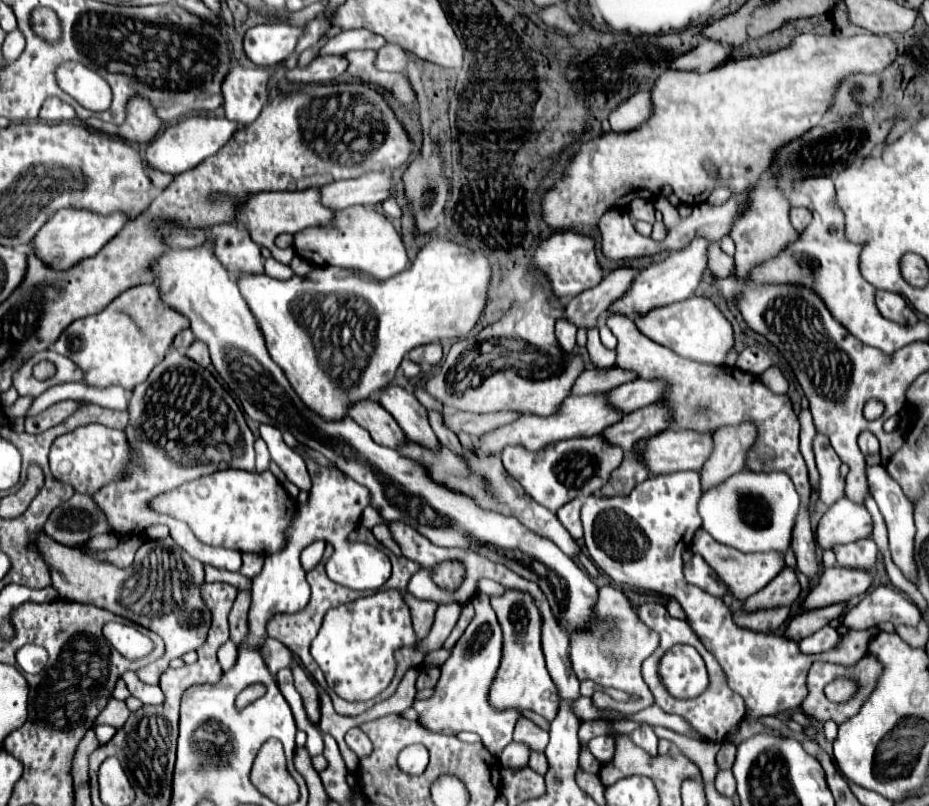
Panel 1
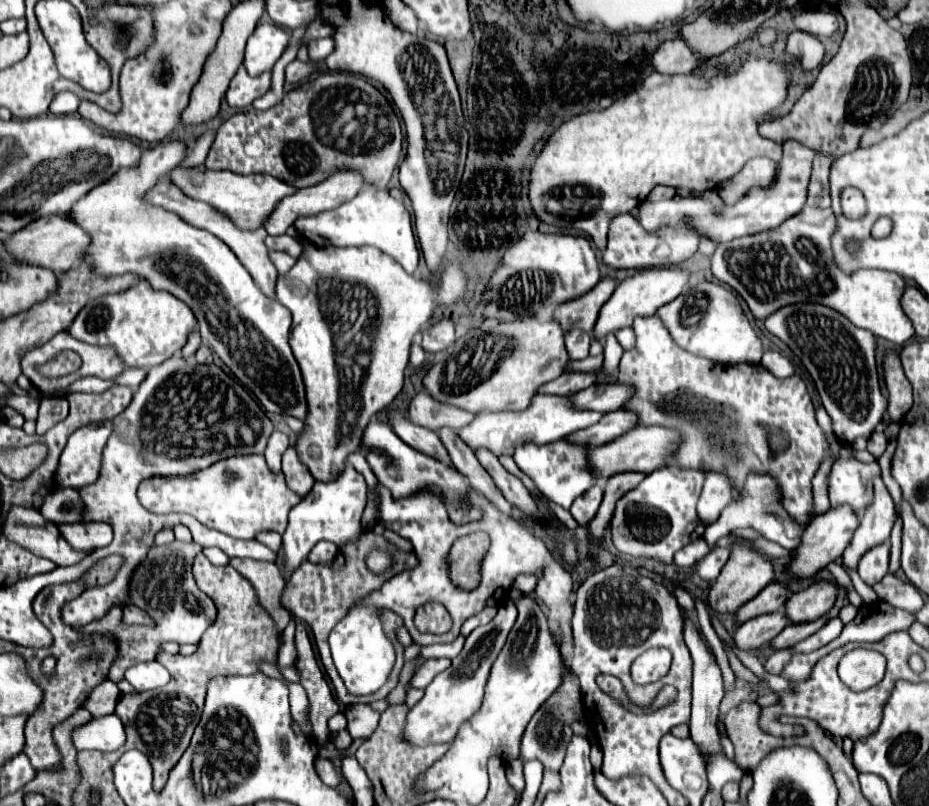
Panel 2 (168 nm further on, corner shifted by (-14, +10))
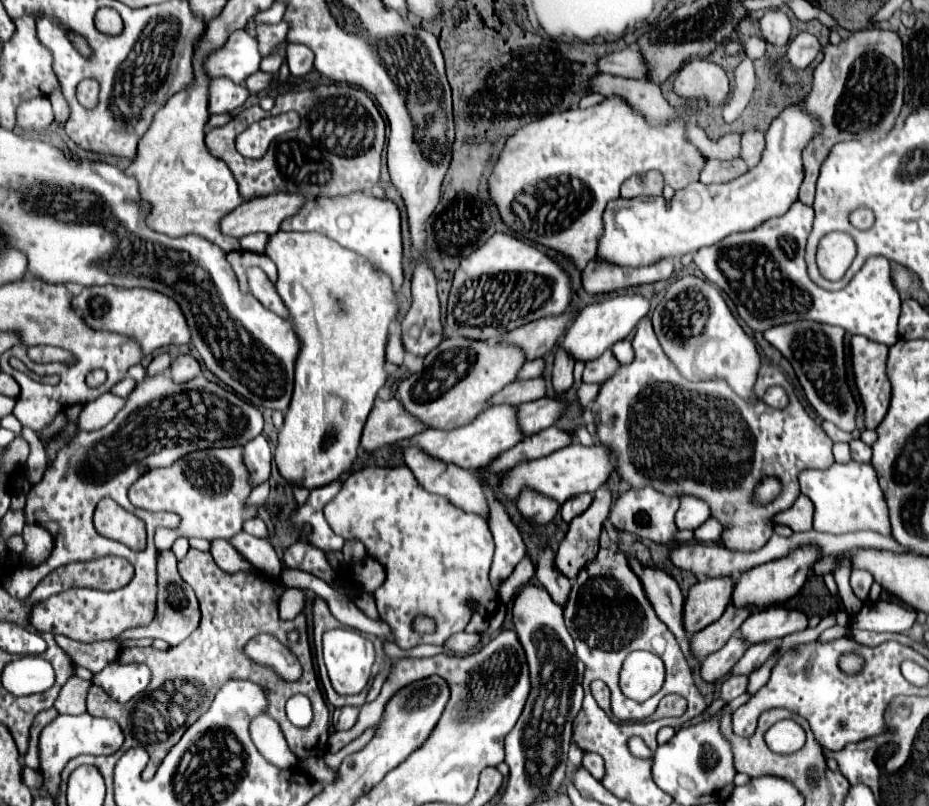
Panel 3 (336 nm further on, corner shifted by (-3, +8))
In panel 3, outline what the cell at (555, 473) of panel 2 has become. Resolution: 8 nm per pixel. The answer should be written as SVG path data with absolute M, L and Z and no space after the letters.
M523 489L519 495L519 511L533 525L545 527L551 523L559 507L559 501L553 501L551 497L545 497L533 489Z

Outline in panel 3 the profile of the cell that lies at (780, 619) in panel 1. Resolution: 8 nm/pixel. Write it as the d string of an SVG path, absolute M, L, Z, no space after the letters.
M735 633L719 651L705 657L701 665L701 677L709 683L725 677L733 669L733 665L743 657L745 651L747 651L747 643L743 641L741 633Z

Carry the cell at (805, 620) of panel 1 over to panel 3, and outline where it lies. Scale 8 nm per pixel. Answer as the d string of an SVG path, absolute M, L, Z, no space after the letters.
M765 641L765 643L757 643L757 645L751 645L745 655L737 661L737 665L733 667L731 673L735 675L749 675L753 673L755 669L759 669L773 653L775 653L775 643L773 641Z

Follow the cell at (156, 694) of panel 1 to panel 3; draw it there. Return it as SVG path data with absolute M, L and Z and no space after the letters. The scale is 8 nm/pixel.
M109 663L101 673L93 677L93 683L103 687L115 701L127 703L141 693L151 681L151 669L147 665L123 665Z

